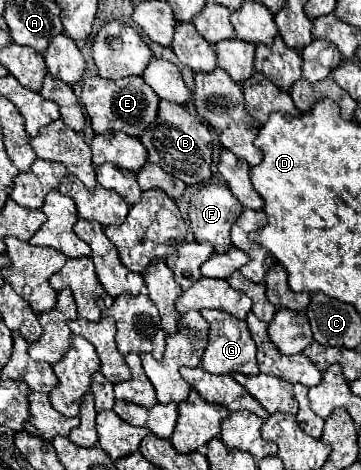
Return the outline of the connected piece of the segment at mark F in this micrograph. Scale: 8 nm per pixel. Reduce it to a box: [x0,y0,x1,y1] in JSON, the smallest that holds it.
[187,184,241,252]

